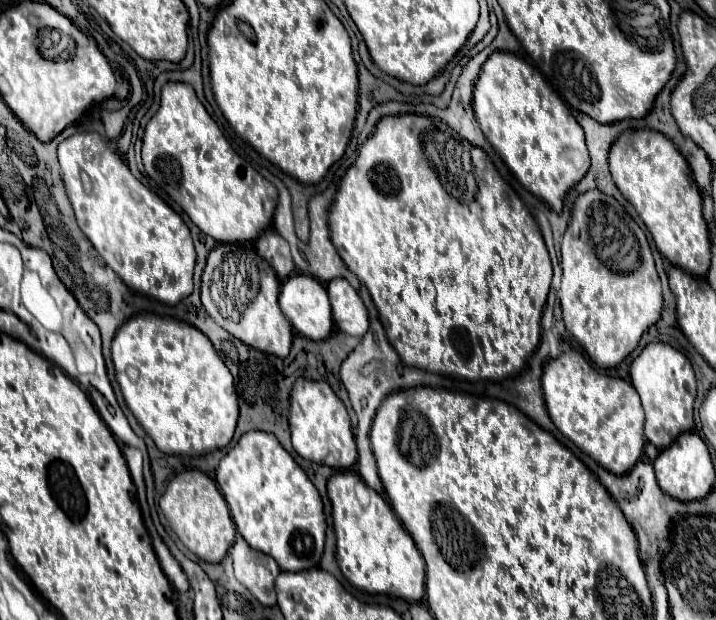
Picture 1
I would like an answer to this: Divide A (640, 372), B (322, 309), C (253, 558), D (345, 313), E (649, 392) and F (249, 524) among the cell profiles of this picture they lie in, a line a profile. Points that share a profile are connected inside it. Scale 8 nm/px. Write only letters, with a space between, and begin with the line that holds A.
A E
B
C
D
F

